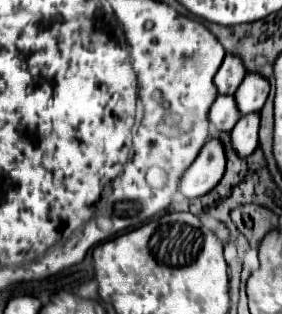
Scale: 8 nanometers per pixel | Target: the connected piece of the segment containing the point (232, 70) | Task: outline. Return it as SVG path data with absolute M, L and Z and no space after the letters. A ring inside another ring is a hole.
M226 55L216 77L214 77L214 85L218 89L218 95L234 95L242 83L244 75L246 75L246 69L244 69L242 61L234 55Z

